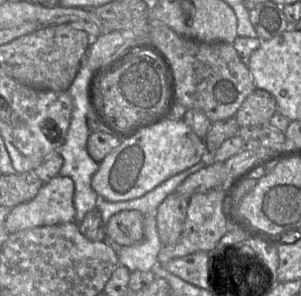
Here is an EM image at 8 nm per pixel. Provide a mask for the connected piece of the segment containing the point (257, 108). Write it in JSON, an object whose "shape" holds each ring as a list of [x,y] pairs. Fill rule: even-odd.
{"shape":[[[256,88],[243,101],[234,118],[239,127],[264,126],[275,113],[277,103],[273,95]]]}

